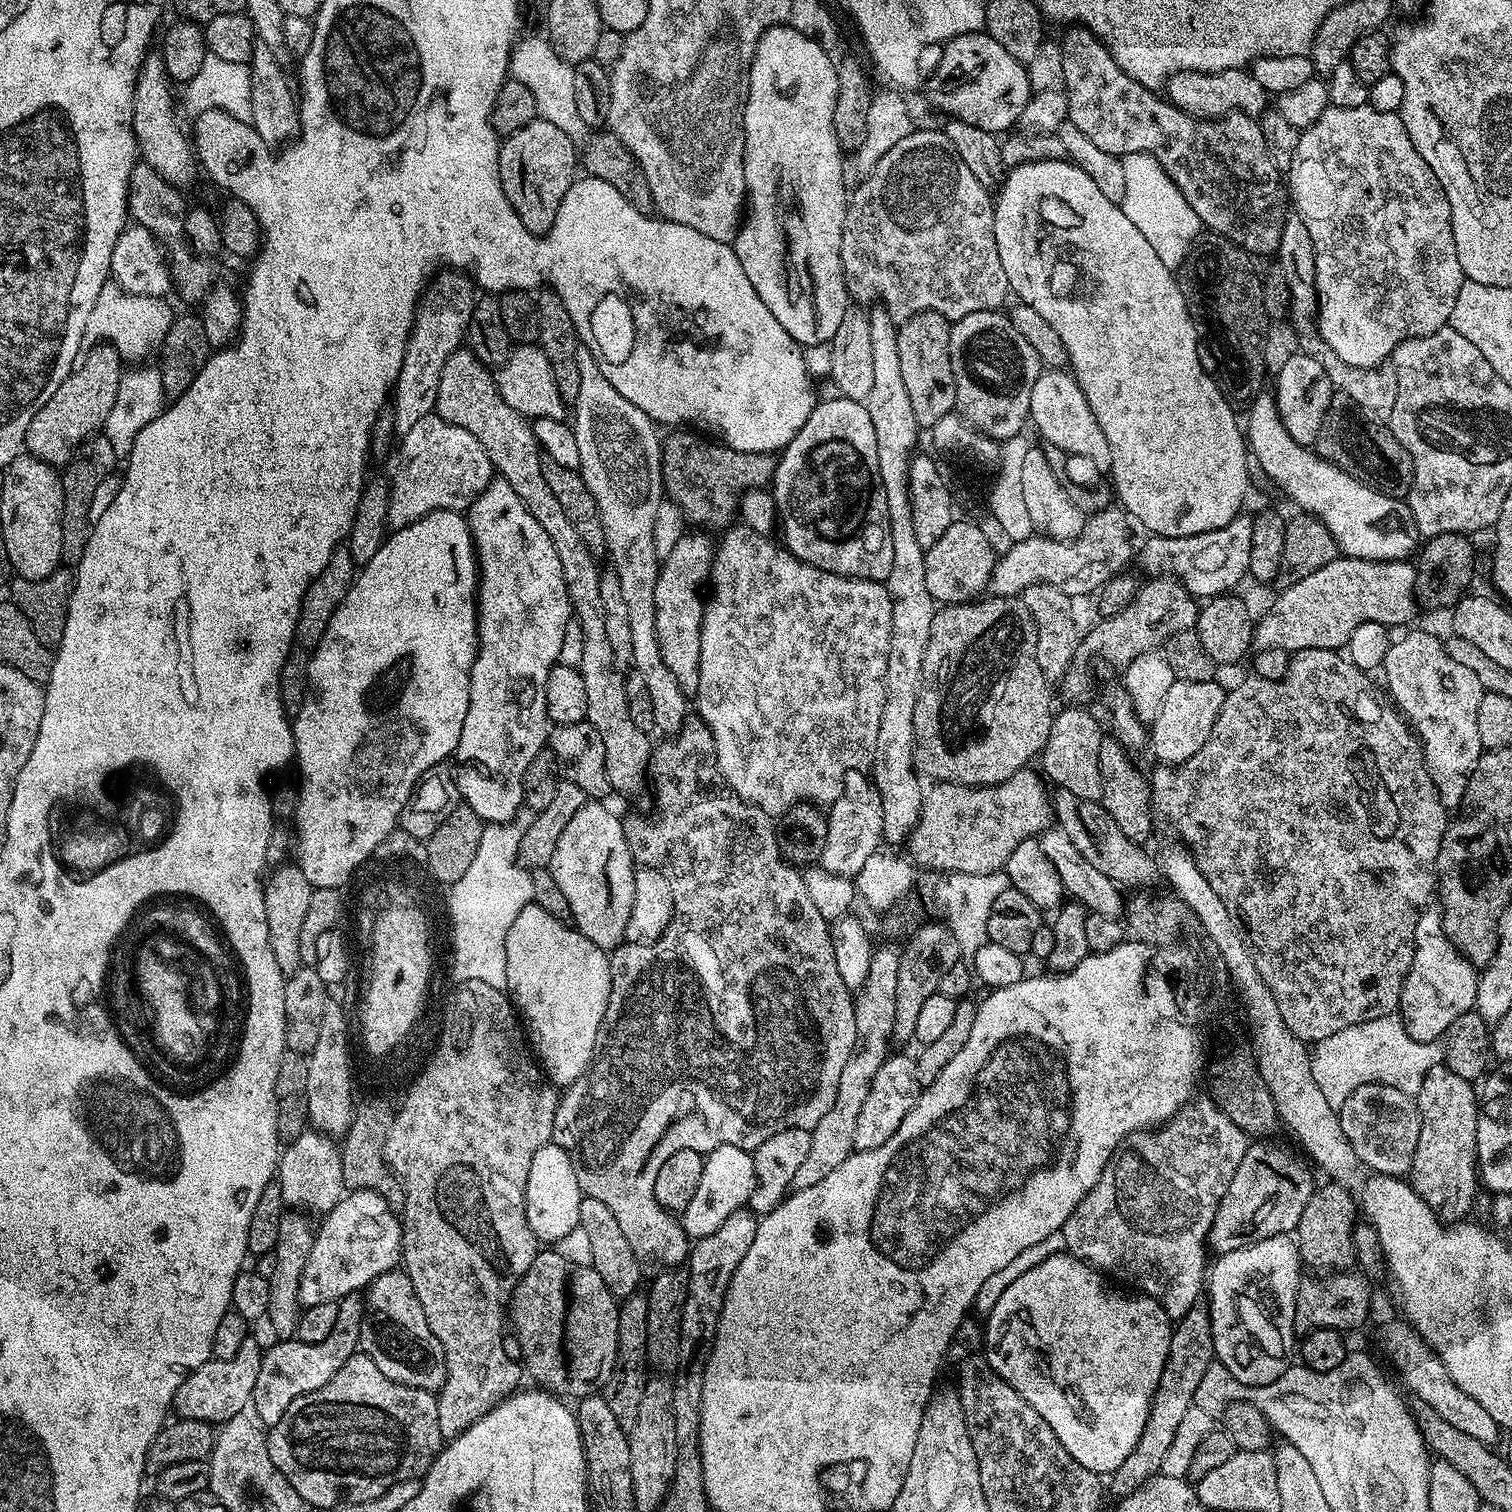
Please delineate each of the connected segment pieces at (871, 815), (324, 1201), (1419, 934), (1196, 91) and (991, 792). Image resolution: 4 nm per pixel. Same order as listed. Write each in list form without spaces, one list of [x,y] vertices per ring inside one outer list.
[[[736,522],[723,533],[724,536],[714,548],[710,591],[706,596],[704,617],[702,618],[702,654],[698,666],[698,690],[694,693],[694,708],[699,719],[714,734],[714,746],[718,754],[718,766],[724,781],[737,792],[746,803],[766,810],[774,818],[789,812],[798,803],[834,803],[827,811],[826,843],[819,863],[822,868],[840,877],[855,879],[868,858],[879,851],[883,841],[882,798],[871,779],[858,771],[871,769],[872,755],[876,753],[878,725],[882,722],[882,706],[886,706],[886,658],[890,654],[890,634],[892,633],[892,603],[887,587],[878,580],[855,580],[853,576],[830,574],[818,570],[798,557],[787,548],[771,544],[765,533],[755,532],[743,522]]]
[[[306,1130],[298,1138],[294,1138],[281,1151],[278,1165],[278,1183],[282,1186],[282,1198],[289,1209],[299,1210],[305,1214],[319,1212],[325,1214],[346,1195],[346,1187],[342,1176],[341,1149],[322,1132]]]
[[[1429,906],[1414,926],[1414,958],[1404,979],[1398,1015],[1406,1030],[1420,1042],[1439,1041],[1454,1018],[1471,1012],[1478,991],[1478,968],[1456,949],[1444,929],[1444,914],[1439,907]]]
[[[1231,68],[1221,72],[1175,72],[1168,79],[1166,96],[1172,105],[1199,120],[1215,120],[1231,112],[1244,112],[1259,117],[1270,104],[1270,94],[1254,78],[1251,71]]]
[[[1032,771],[1015,772],[1006,778],[1006,782],[987,786],[933,783],[932,789],[929,787],[925,791],[920,817],[906,841],[911,863],[921,869],[933,868],[936,874],[961,872],[981,876],[1001,871],[1007,865],[1010,854],[1014,854],[1014,846],[1018,846],[1018,842],[1039,837],[1054,820],[1054,800],[1050,792],[1048,796],[1049,785],[1039,771]]]

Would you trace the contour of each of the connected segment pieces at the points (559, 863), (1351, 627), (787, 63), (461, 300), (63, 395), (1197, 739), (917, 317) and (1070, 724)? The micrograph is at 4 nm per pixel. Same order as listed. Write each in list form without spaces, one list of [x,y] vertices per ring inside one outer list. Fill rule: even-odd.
[[[586,802],[582,810],[578,810],[578,814],[570,818],[570,822],[566,822],[562,834],[558,837],[558,846],[554,846],[550,871],[566,902],[570,902],[571,923],[586,938],[590,938],[594,946],[611,950],[625,943],[626,922],[630,919],[630,909],[634,906],[636,869],[630,846],[626,846],[624,821],[619,815],[616,817],[604,802]]]
[[[1344,556],[1343,558],[1337,558],[1334,562],[1330,562],[1326,566],[1322,566],[1322,570],[1314,570],[1314,574],[1310,574],[1310,578],[1296,580],[1289,588],[1283,589],[1279,594],[1281,596],[1261,616],[1259,613],[1258,619],[1255,621],[1252,634],[1252,648],[1256,652],[1266,650],[1270,646],[1285,648],[1290,654],[1298,650],[1306,650],[1307,648],[1331,648],[1333,650],[1340,650],[1347,645],[1351,636],[1363,623],[1376,622],[1393,626],[1393,624],[1404,624],[1411,618],[1412,611],[1417,611],[1418,608],[1418,601],[1416,599],[1416,566],[1415,563],[1409,562],[1407,559],[1363,560],[1362,558],[1354,558],[1353,556]]]
[[[785,22],[776,24],[770,30],[766,30],[766,34],[762,34],[762,38],[758,42],[758,46],[754,50],[754,58],[750,66],[750,94],[746,98],[746,110],[744,111],[744,173],[746,174],[746,215],[743,217],[740,225],[740,231],[737,232],[734,241],[736,257],[738,262],[742,264],[742,270],[746,272],[746,278],[750,280],[750,286],[754,286],[754,290],[758,290],[758,298],[762,298],[762,302],[766,302],[766,310],[770,310],[770,314],[774,314],[774,318],[778,318],[778,322],[782,322],[782,330],[786,330],[786,334],[790,334],[790,338],[794,338],[796,343],[801,346],[807,344],[824,344],[827,345],[834,338],[834,334],[838,330],[838,325],[842,323],[842,318],[850,310],[850,297],[848,295],[848,284],[844,280],[844,271],[842,270],[842,258],[840,251],[842,250],[842,226],[846,222],[846,210],[848,209],[849,193],[844,192],[844,168],[846,172],[846,156],[840,147],[838,138],[834,134],[834,106],[838,102],[838,74],[836,73],[837,61],[833,59],[826,49],[818,43],[817,40],[806,38],[806,34],[802,34],[798,30],[794,30],[792,25]]]
[[[456,270],[445,273],[445,276],[437,275],[421,295],[416,306],[412,333],[408,335],[406,354],[402,358],[402,370],[394,385],[396,406],[390,413],[390,419],[395,435],[400,438],[413,428],[418,418],[433,415],[442,366],[446,366],[450,354],[454,354],[465,343],[468,323],[472,321],[472,310],[476,307],[478,296],[474,291],[473,281]]]
[[[103,342],[95,345],[91,351],[88,357],[83,357],[79,366],[73,368],[62,386],[58,386],[58,390],[50,394],[46,406],[42,406],[38,414],[34,414],[26,430],[25,449],[50,465],[67,464],[76,455],[80,445],[89,436],[97,435],[103,429],[106,418],[110,418],[122,375],[122,357],[114,345]]]
[[[1175,679],[1150,723],[1150,748],[1157,756],[1159,763],[1164,766],[1185,764],[1210,738],[1214,722],[1222,710],[1222,702],[1226,695],[1226,688],[1220,685],[1219,679],[1206,682],[1190,682]]]
[[[937,312],[914,314],[896,329],[898,367],[902,370],[902,379],[910,394],[914,418],[924,430],[931,430],[938,418],[946,418],[946,414],[953,412],[956,406],[954,370],[950,366],[951,329],[950,321]]]
[[[1064,708],[1061,712],[1059,709],[1052,717],[1050,738],[1046,738],[1046,746],[1038,757],[1043,775],[1053,785],[1056,783],[1057,789],[1078,794],[1078,798],[1083,800],[1099,801],[1104,794],[1100,747],[1105,738],[1105,733],[1100,733],[1099,722],[1086,709]]]

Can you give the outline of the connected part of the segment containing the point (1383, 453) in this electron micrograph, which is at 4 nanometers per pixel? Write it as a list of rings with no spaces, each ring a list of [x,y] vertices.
[[[1333,395],[1332,405],[1326,410],[1316,435],[1314,451],[1323,460],[1337,464],[1346,474],[1387,496],[1407,497],[1414,482],[1414,462],[1410,458],[1410,450],[1394,438],[1391,428],[1381,421],[1366,418],[1366,414],[1362,414],[1360,407],[1348,396]]]

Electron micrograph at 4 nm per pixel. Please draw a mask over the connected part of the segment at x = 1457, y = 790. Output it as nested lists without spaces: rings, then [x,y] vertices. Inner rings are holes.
[[[1408,632],[1401,640],[1393,639],[1386,650],[1383,672],[1395,707],[1402,713],[1403,719],[1420,741],[1420,748],[1424,751],[1424,765],[1428,768],[1436,793],[1440,795],[1440,801],[1445,809],[1459,809],[1464,803],[1470,774],[1478,762],[1480,753],[1485,751],[1478,734],[1478,702],[1482,702],[1486,689],[1482,682],[1478,682],[1478,674],[1462,666],[1462,662],[1454,662],[1454,658],[1446,654],[1444,640],[1431,636],[1428,632]]]

